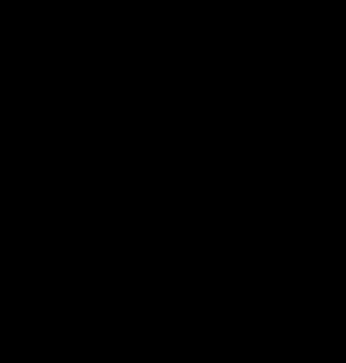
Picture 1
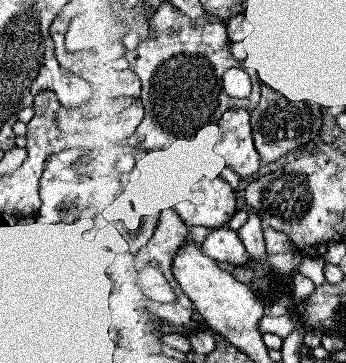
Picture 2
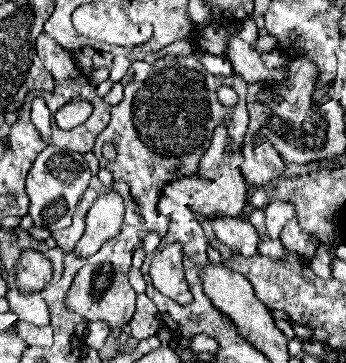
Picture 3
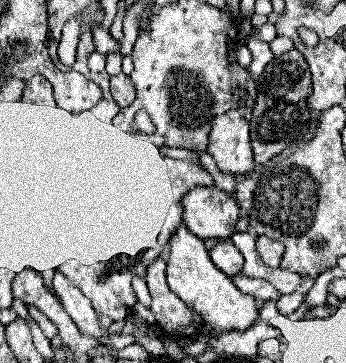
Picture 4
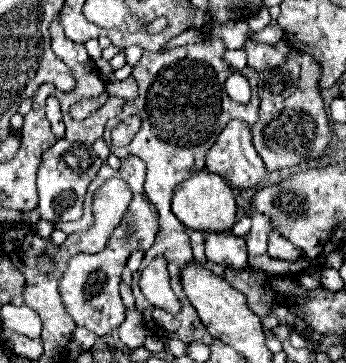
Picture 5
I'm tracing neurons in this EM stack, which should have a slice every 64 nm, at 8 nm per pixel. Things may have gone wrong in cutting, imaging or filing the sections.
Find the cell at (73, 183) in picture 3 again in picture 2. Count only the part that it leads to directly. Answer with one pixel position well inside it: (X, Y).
(69, 176)

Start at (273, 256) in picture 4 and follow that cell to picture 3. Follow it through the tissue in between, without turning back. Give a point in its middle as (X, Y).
(294, 239)

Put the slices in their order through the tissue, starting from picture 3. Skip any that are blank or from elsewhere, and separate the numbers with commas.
3, 5, 2, 4

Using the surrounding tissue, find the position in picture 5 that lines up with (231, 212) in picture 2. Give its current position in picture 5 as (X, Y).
(232, 219)

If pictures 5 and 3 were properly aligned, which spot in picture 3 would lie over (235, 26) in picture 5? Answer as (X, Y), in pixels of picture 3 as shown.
(223, 34)

